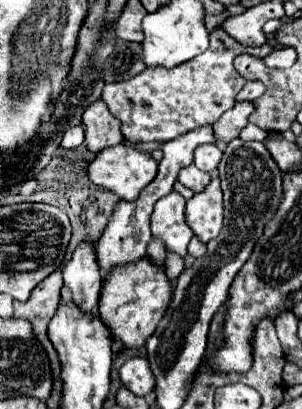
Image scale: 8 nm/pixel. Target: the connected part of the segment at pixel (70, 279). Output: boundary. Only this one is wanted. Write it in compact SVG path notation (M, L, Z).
M80 245L70 263L62 271L64 285L72 293L72 303L82 313L96 313L102 289L102 279L98 273L98 261L94 259L94 247Z

